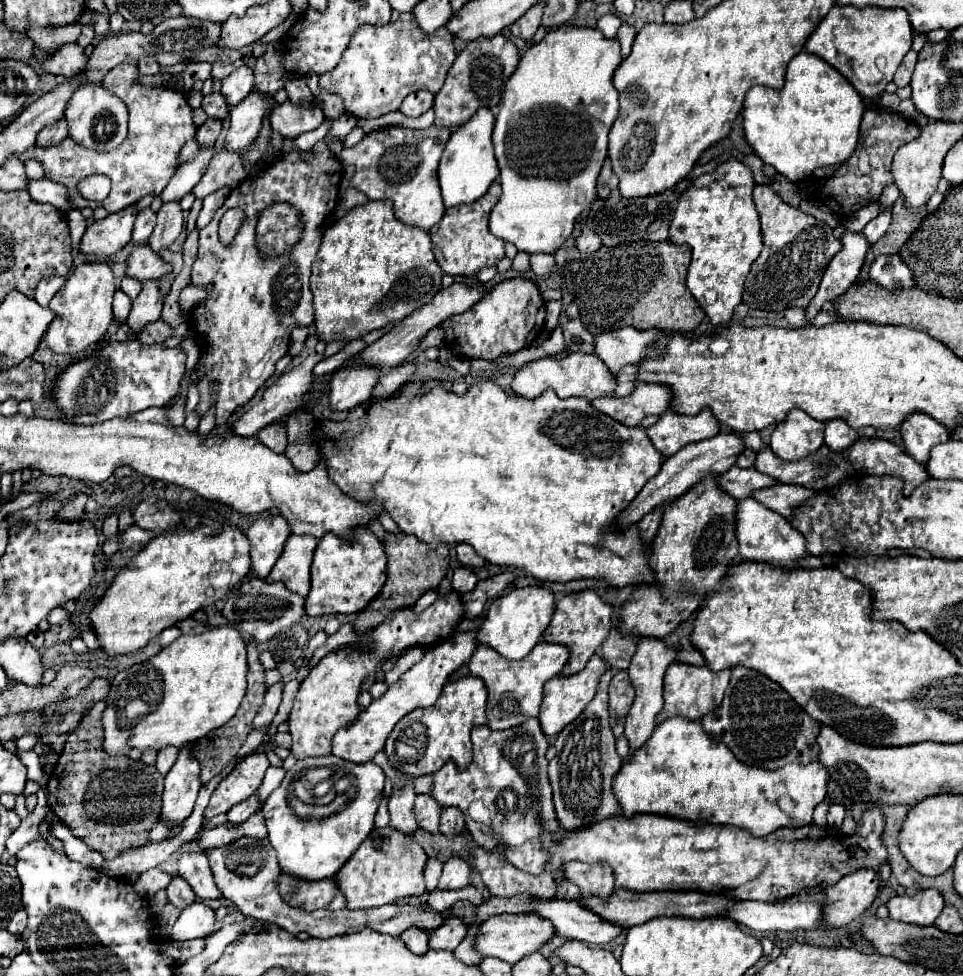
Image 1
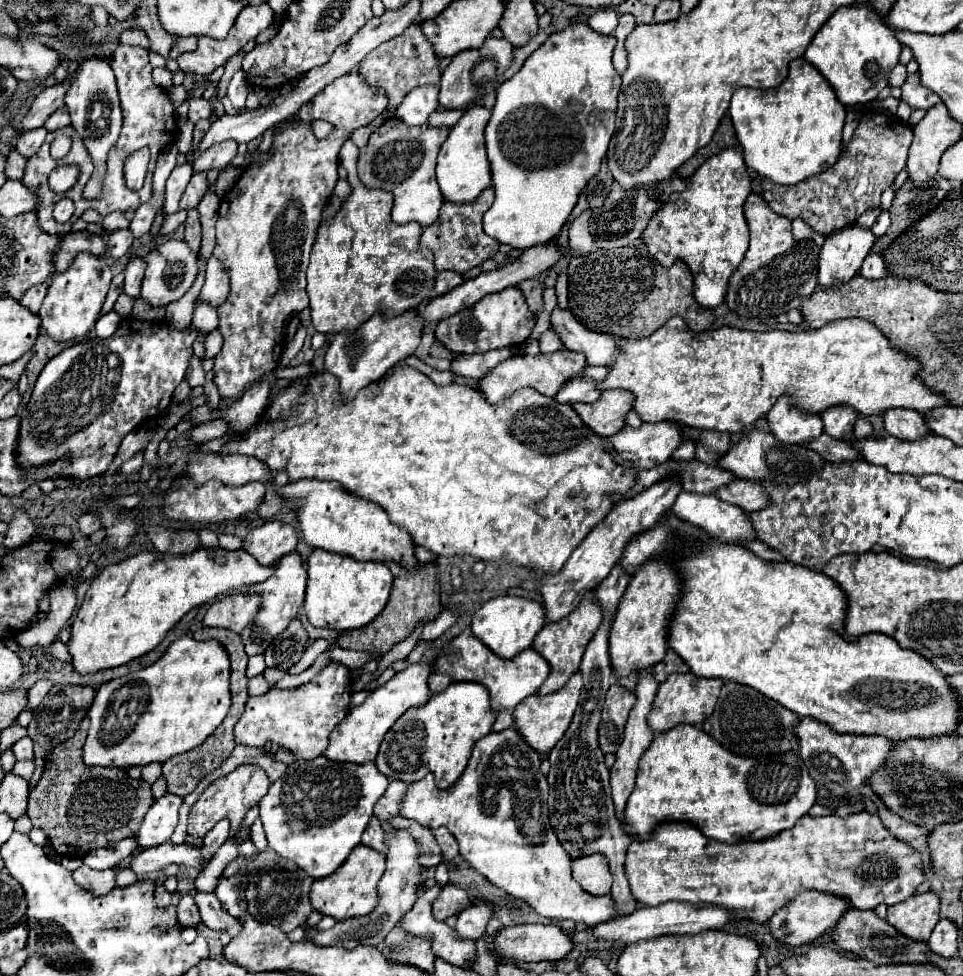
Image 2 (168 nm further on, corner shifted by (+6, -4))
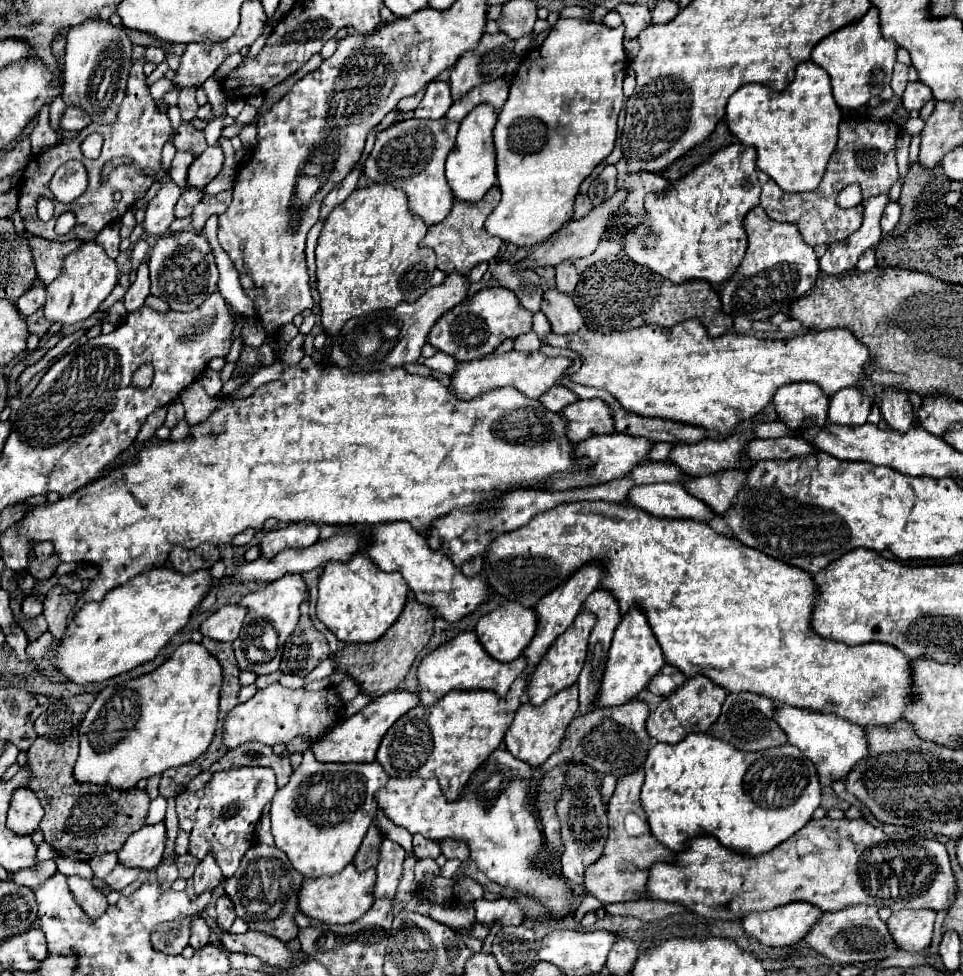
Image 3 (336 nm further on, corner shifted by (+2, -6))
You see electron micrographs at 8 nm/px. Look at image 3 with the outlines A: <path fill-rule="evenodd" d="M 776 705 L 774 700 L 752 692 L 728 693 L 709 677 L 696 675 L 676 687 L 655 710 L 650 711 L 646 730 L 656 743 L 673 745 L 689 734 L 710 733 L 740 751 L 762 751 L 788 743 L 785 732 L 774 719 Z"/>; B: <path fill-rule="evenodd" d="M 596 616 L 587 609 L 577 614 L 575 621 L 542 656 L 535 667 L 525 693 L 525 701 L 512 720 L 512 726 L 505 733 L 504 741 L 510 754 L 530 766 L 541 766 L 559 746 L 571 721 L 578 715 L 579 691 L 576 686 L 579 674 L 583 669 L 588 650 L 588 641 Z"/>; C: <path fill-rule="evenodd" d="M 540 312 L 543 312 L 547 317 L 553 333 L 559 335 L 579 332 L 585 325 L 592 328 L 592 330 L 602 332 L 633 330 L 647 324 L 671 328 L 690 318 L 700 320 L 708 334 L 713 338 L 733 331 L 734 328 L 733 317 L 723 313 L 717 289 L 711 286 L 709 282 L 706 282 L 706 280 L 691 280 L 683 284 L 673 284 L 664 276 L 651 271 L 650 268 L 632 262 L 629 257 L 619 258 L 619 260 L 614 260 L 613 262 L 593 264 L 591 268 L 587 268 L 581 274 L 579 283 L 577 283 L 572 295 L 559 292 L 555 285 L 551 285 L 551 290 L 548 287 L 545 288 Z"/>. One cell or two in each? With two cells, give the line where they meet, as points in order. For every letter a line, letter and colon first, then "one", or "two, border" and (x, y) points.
A: two, border (728, 693), (722, 702), (720, 713), (709, 728), (710, 732)
B: two, border (575, 684), (568, 685), (538, 705), (525, 700)
C: two, border (572, 295), (572, 300), (585, 324)

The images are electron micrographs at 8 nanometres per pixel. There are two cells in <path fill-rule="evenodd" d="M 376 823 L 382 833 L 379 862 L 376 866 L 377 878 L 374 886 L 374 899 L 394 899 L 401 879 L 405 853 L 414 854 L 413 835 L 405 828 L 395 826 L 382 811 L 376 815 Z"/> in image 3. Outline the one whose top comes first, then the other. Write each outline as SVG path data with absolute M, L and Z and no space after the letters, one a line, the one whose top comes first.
M378 811L376 815L376 823L380 827L382 837L388 838L402 846L407 854L414 854L412 846L413 835L405 830L405 828L395 826L382 811Z
M382 837L379 862L376 866L377 878L374 886L374 899L394 899L401 879L405 850L396 842Z

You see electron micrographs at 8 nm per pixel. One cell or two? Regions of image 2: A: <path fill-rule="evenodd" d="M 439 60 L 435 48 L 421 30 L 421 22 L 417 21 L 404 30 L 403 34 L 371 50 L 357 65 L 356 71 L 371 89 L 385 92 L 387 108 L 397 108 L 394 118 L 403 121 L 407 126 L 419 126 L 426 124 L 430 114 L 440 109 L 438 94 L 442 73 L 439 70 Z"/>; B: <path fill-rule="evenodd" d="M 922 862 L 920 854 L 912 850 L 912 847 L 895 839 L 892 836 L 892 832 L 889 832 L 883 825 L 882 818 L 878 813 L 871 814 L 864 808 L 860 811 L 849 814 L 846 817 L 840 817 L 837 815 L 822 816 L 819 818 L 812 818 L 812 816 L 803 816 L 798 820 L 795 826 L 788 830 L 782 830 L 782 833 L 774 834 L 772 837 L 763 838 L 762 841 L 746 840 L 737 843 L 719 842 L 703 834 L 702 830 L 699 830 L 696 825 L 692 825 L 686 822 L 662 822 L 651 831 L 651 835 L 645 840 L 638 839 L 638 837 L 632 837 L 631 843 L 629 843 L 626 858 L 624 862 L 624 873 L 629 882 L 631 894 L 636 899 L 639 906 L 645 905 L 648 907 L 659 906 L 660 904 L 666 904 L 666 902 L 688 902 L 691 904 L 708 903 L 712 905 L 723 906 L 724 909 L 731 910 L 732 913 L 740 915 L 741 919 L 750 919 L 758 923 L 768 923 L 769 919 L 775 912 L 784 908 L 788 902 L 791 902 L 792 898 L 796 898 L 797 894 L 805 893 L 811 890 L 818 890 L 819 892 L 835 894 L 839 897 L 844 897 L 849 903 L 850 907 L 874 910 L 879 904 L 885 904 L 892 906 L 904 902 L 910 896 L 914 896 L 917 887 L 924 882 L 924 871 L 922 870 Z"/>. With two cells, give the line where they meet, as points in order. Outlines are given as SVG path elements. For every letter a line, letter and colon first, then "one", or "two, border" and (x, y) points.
A: two, border (438, 85), (423, 84), (414, 87), (402, 98), (397, 107)
B: one

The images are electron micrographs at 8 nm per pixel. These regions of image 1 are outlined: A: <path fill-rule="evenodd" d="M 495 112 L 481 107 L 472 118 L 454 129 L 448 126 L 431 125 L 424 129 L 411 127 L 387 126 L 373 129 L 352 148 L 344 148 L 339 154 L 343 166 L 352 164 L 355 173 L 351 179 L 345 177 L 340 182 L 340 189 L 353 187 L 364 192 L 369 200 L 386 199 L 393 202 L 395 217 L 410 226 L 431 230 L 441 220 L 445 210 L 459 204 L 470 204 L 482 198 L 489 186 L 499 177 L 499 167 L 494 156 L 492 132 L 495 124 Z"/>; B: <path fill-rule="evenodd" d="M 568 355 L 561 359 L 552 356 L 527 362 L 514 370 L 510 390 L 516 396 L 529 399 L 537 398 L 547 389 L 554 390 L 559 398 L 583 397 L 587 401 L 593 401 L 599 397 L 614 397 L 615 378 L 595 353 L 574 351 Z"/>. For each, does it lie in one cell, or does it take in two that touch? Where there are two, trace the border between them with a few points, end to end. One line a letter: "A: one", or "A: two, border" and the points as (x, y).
A: two, border (452, 129), (437, 166), (437, 178), (445, 209)
B: one

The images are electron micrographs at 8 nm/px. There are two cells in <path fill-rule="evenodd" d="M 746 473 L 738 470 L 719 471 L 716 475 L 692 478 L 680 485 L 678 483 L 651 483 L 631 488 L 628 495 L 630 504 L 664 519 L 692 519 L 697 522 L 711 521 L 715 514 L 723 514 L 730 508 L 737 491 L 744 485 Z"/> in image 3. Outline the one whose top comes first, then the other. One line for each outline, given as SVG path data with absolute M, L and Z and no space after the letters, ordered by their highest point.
M738 470L719 471L716 475L692 478L682 486L691 496L702 500L717 515L730 508L737 491L744 485L746 473Z
M651 483L631 488L630 504L664 519L711 521L715 513L678 483Z

